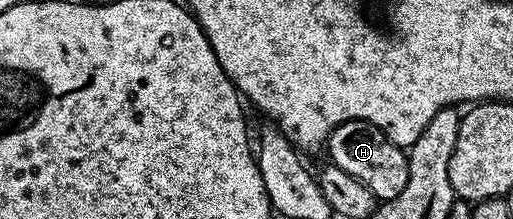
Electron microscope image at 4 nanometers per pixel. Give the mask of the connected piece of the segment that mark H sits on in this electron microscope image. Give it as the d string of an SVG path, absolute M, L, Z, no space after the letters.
M345 121L337 125L330 132L324 142L324 150L328 156L329 164L340 167L348 175L352 175L379 202L391 201L404 191L404 183L408 183L408 163L410 158L407 150L401 145L392 143L382 134L382 130L369 121Z

